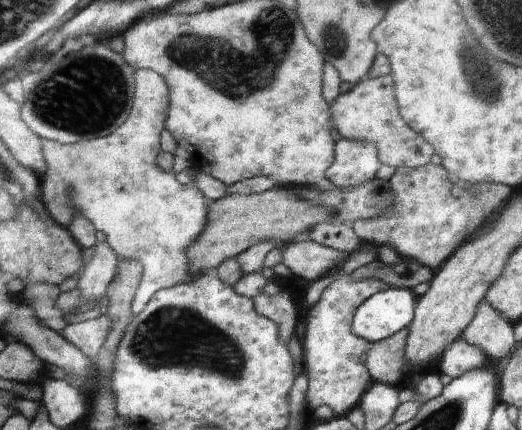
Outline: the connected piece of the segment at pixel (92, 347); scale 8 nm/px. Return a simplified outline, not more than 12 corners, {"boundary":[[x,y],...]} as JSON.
{"boundary":[[111,317],[69,323],[63,335],[96,359]]}

